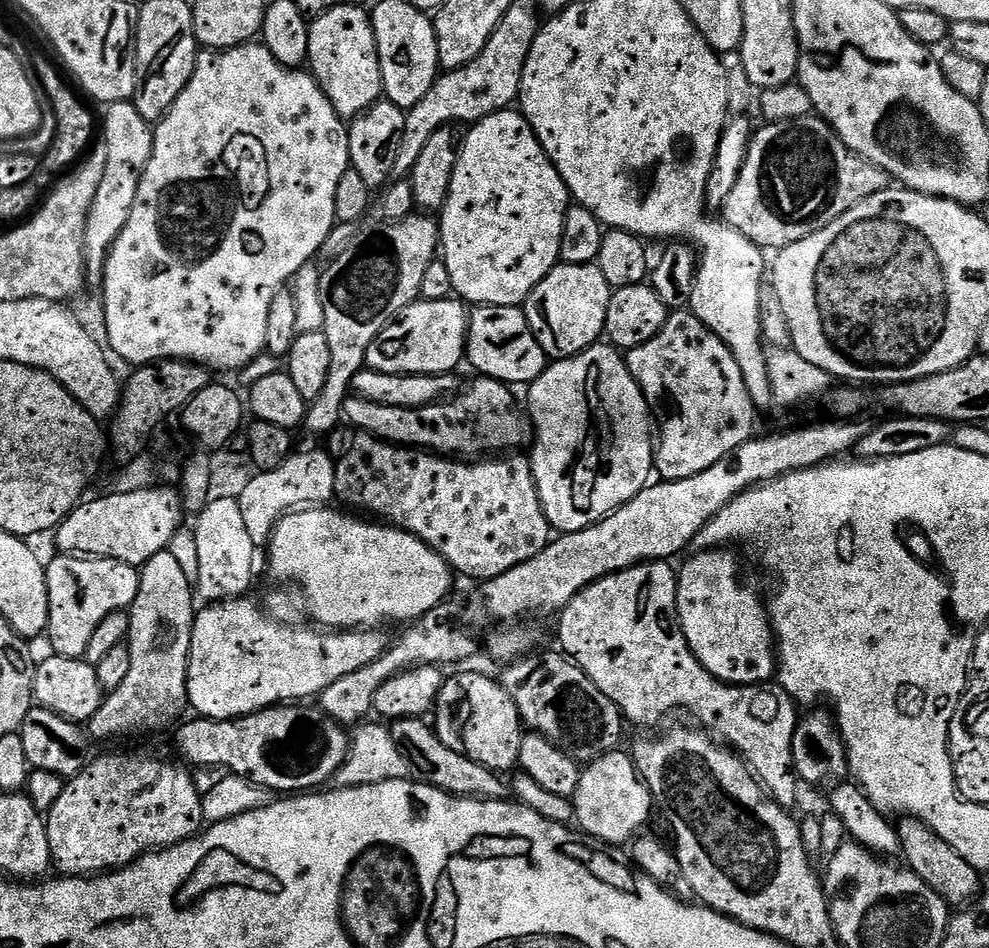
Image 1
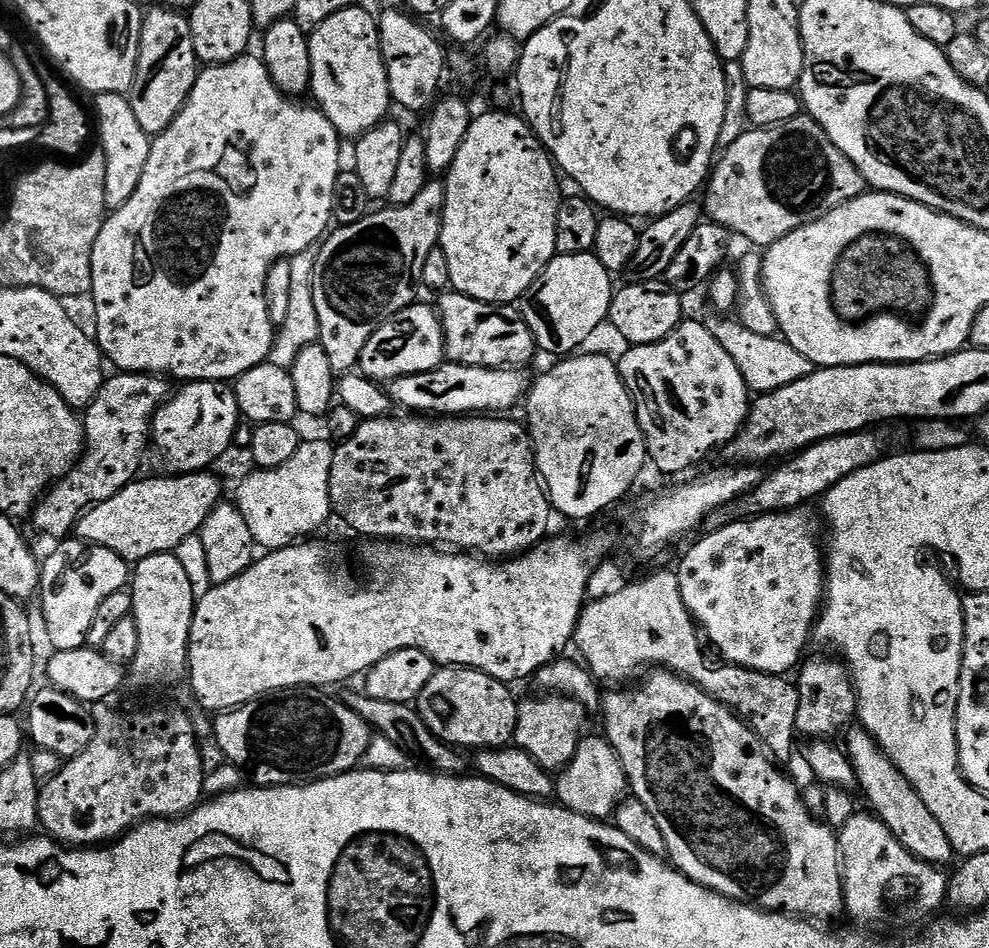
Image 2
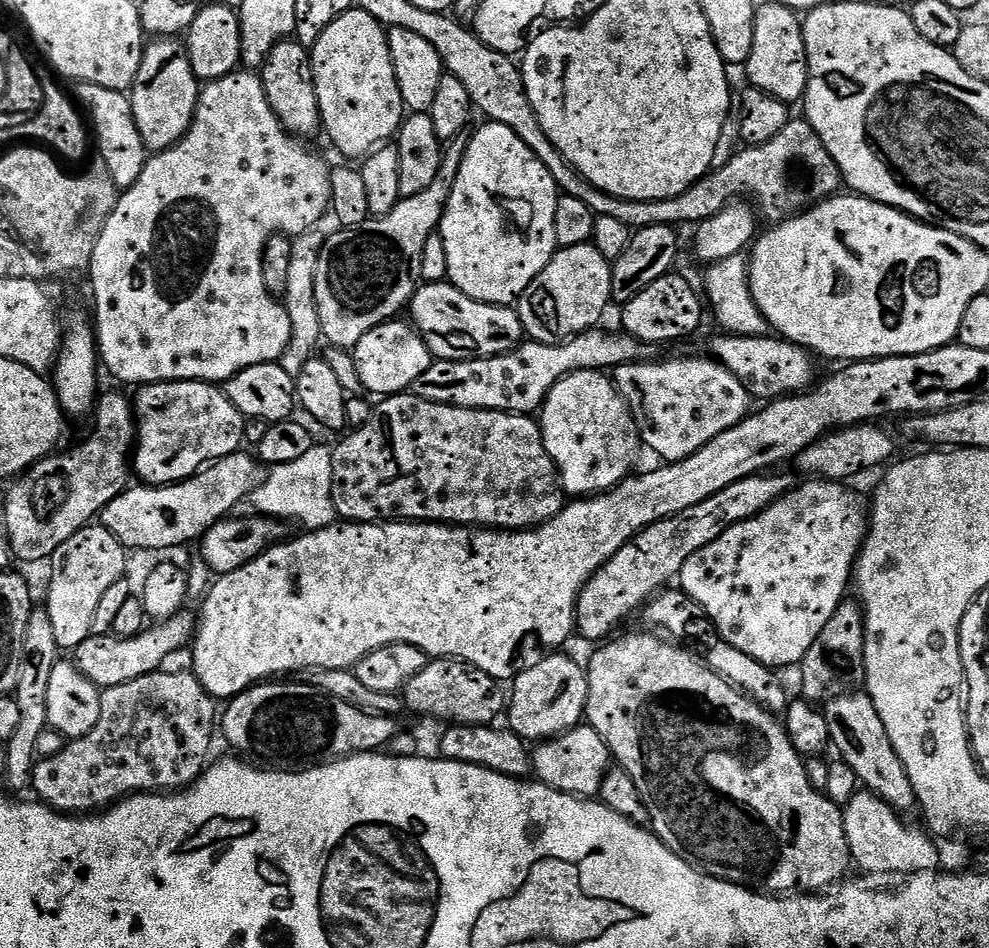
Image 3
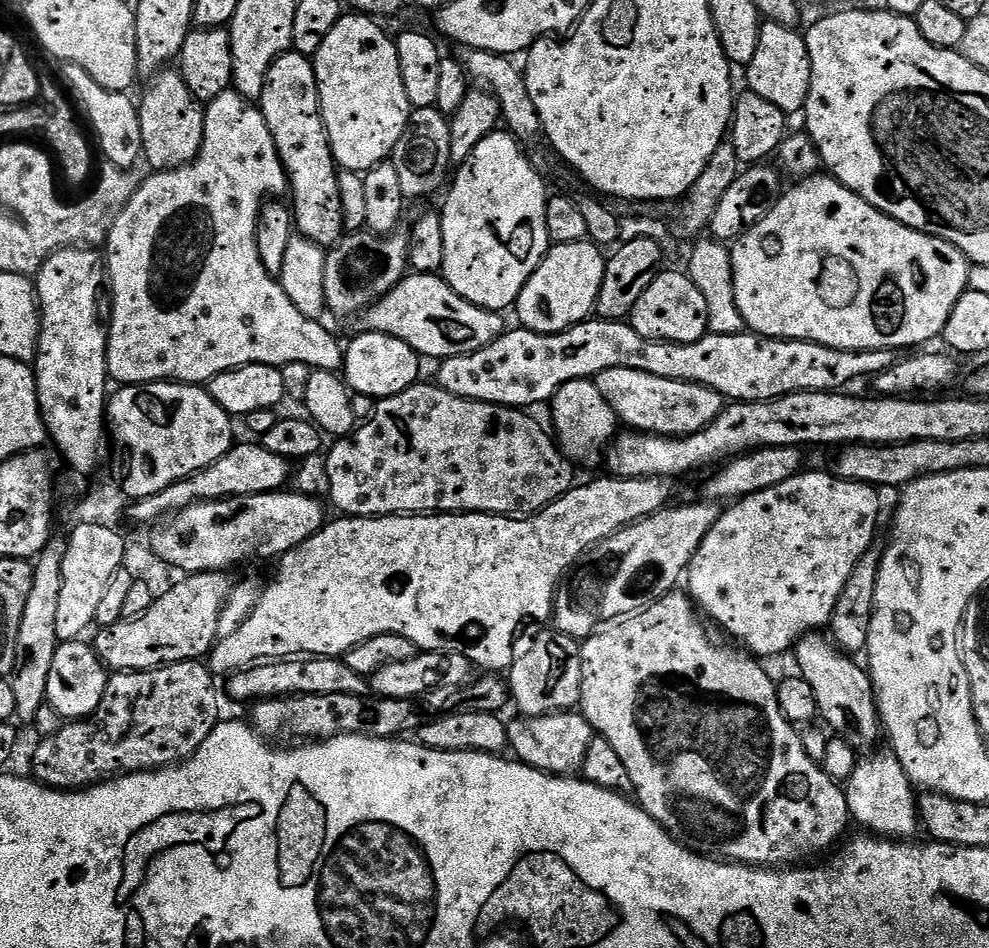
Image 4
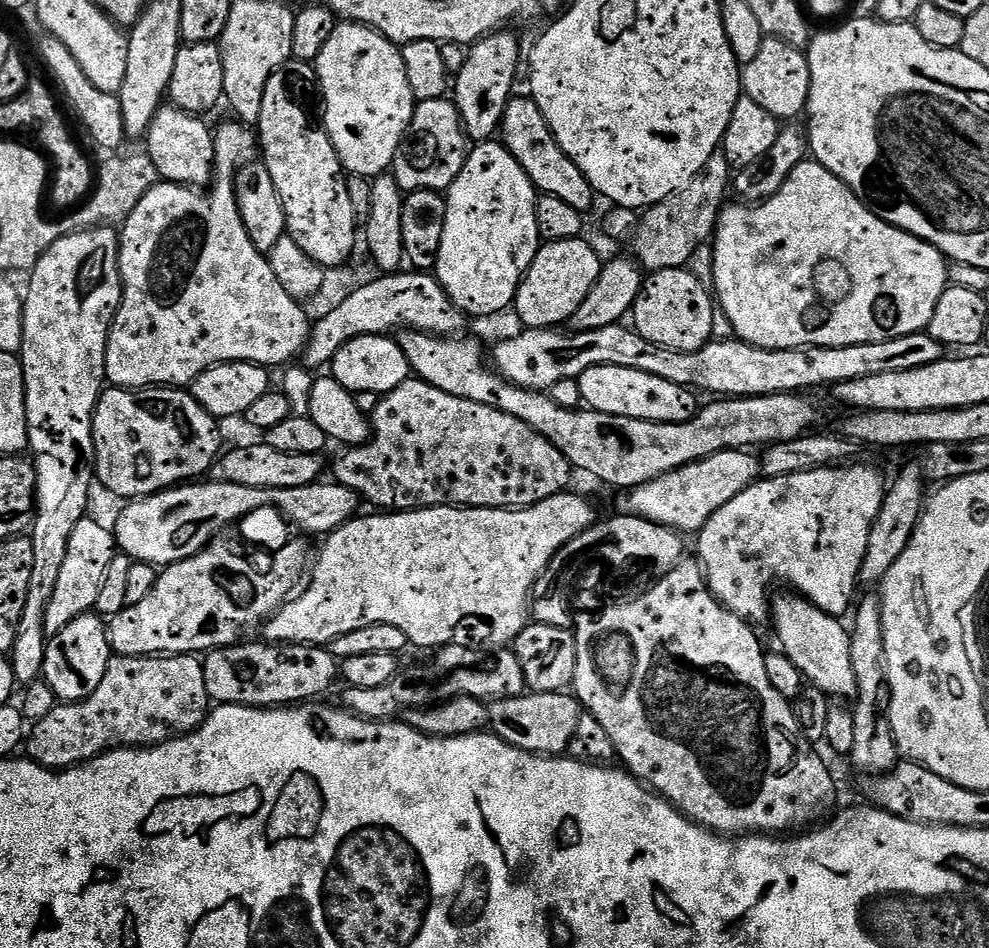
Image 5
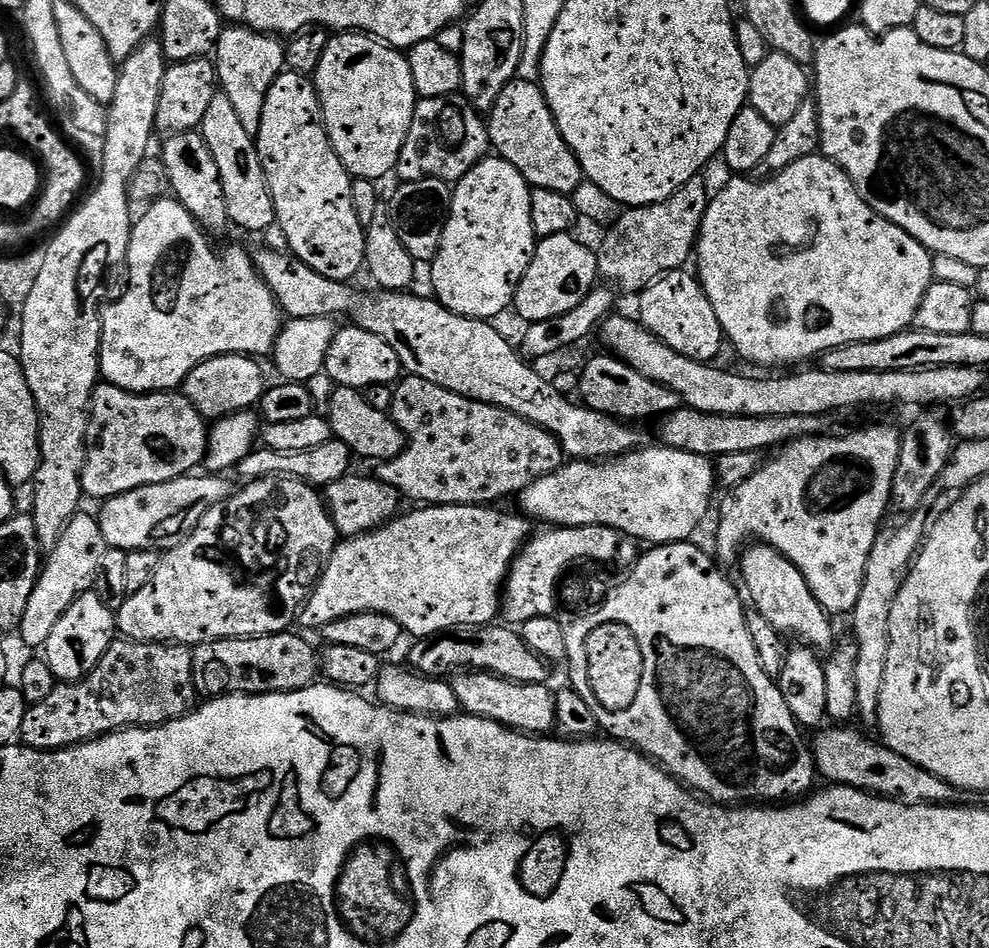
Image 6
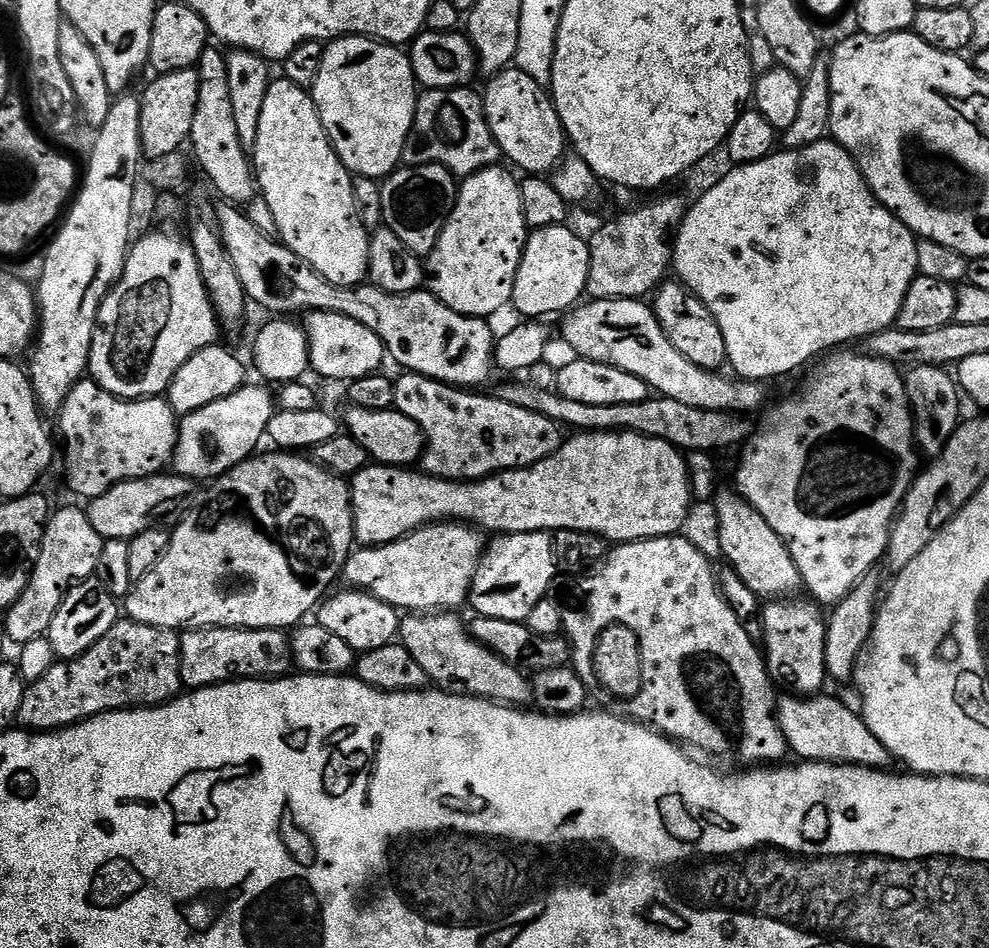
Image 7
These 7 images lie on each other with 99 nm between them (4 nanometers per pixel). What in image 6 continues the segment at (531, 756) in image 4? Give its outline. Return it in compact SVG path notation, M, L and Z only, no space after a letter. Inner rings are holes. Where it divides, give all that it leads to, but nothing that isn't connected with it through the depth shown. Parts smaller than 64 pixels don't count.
M460 670L453 676L456 677L451 677L452 689L467 715L486 718L525 734L548 734L556 728L556 692L548 684L515 684L492 672L475 670Z

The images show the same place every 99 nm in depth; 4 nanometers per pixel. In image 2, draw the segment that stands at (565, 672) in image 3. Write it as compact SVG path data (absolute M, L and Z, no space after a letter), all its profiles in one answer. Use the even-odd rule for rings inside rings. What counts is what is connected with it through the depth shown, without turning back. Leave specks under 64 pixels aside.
M536 694L533 700L521 699L514 737L515 747L534 758L546 771L559 773L574 758L584 728L586 709L577 700L555 694ZM581 731L581 732L580 732Z

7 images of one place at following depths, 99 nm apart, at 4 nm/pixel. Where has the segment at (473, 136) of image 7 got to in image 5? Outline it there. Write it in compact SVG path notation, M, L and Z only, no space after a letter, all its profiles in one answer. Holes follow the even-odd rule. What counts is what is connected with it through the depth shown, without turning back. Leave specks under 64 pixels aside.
M451 99L421 100L417 103L408 131L392 159L390 175L401 192L434 190L444 192L462 174L462 166L470 151L470 141L464 132L462 118Z

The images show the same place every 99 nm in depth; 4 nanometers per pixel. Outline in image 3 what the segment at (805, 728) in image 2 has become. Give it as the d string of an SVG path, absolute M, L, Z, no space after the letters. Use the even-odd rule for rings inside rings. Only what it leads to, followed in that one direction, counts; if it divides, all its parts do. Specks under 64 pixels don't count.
M846 598L834 610L830 622L822 626L822 634L814 638L814 646L806 650L806 658L799 665L800 688L803 699L809 702L824 702L837 690L848 690L855 680L864 674L864 610L857 601Z

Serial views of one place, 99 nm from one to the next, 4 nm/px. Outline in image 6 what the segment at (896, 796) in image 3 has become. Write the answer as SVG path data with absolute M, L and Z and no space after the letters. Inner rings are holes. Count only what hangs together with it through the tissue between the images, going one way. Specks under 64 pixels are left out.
M759 542L751 543L748 547L745 547L739 559L740 558L740 576L742 579L744 579L745 588L743 588L743 591L746 593L746 596L746 591L748 591L749 597L747 596L747 599L750 601L750 604L750 599L752 599L752 604L754 607L756 607L756 609L754 609L755 615L761 616L762 618L766 618L766 622L768 623L768 625L770 625L770 627L772 627L772 629L775 630L775 632L781 633L785 637L797 636L797 638L800 639L797 641L799 641L801 645L807 646L813 650L821 650L820 648L825 648L825 650L828 650L833 647L834 639L832 640L831 624L831 622L833 623L833 621L830 619L829 613L825 612L824 607L822 607L822 605L820 605L820 603L818 602L818 598L814 598L814 594L810 590L810 586L806 582L806 578L800 573L800 571L798 570L798 566L794 566L794 562L790 562L789 560L787 560L787 558L785 558L784 555L781 554L781 552L779 552L778 550L774 550L772 547L769 546L769 544L762 544Z

